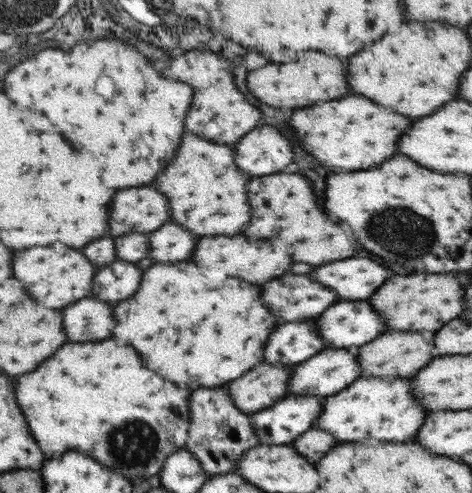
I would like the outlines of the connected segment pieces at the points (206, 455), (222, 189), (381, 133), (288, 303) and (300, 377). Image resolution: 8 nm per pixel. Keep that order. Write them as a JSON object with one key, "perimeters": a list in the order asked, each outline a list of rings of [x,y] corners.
{"perimeters":[[[[226,386],[200,388],[192,394],[190,407],[190,438],[184,444],[184,450],[192,452],[202,463],[204,471],[214,475],[232,473],[238,461],[251,448],[260,445],[252,419],[252,413],[240,411],[233,402]]],[[[184,134],[172,164],[156,178],[156,188],[170,199],[170,221],[199,237],[235,235],[250,222],[249,180],[234,163],[234,144],[214,144],[194,134]]],[[[346,96],[342,100],[320,102],[298,109],[290,118],[294,136],[298,138],[301,149],[312,152],[324,166],[334,172],[358,170],[374,164],[382,164],[386,158],[398,154],[400,134],[412,128],[412,118],[392,112],[384,106],[366,100],[366,96]]],[[[286,274],[274,282],[268,282],[264,288],[264,302],[278,314],[278,322],[289,323],[312,319],[322,314],[326,308],[338,303],[338,295],[326,285],[314,282],[308,274]]],[[[326,348],[312,356],[312,358],[294,365],[294,372],[292,372],[290,382],[288,382],[289,394],[326,398],[349,388],[350,384],[361,376],[362,369],[360,369],[360,361],[358,361],[356,349]]]]}

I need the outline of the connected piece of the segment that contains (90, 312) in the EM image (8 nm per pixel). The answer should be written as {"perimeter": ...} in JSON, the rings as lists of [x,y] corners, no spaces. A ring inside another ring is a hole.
{"perimeter":[[[86,297],[62,308],[64,328],[72,342],[104,340],[114,332],[113,303]]]}

